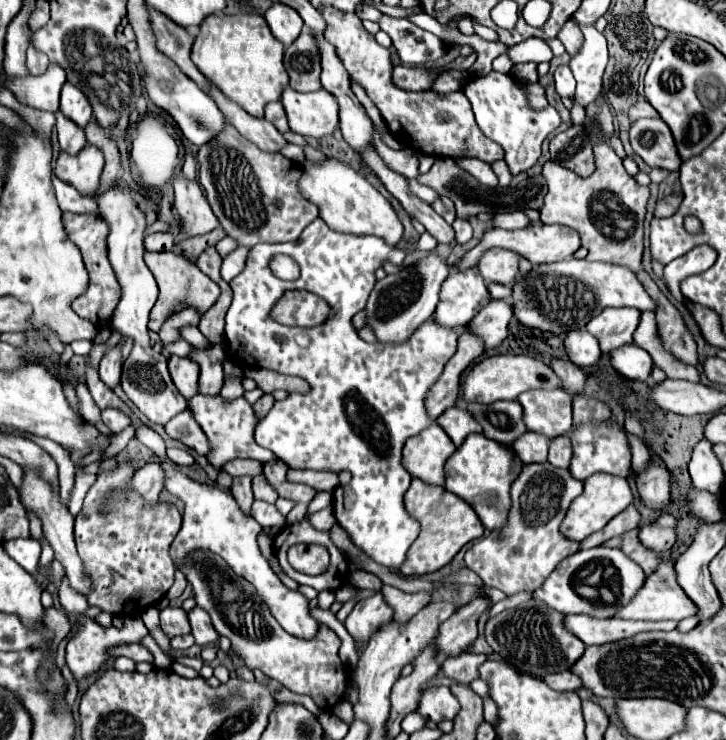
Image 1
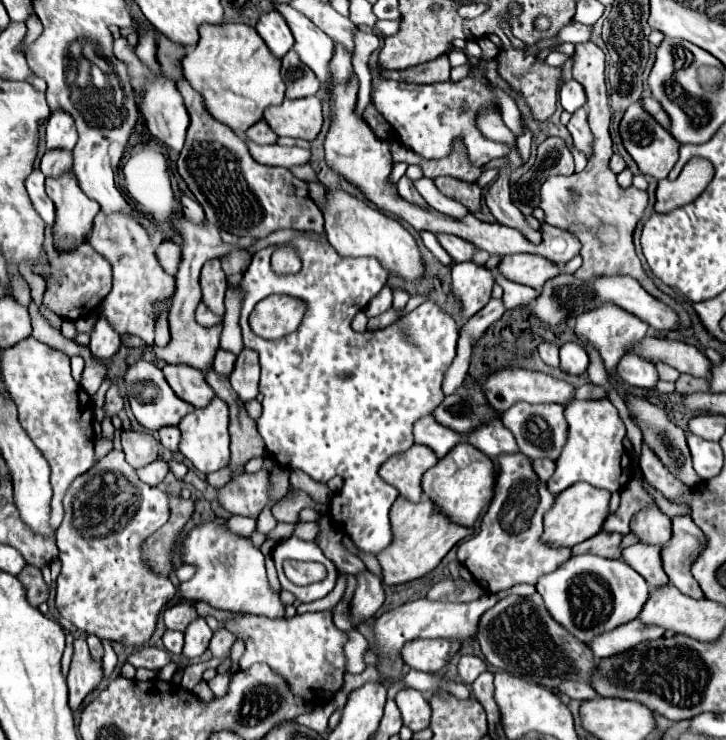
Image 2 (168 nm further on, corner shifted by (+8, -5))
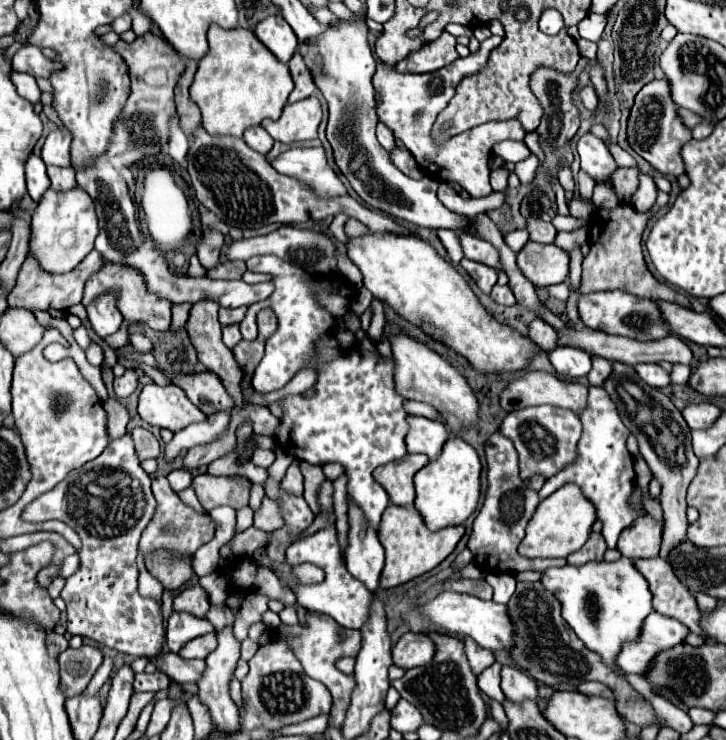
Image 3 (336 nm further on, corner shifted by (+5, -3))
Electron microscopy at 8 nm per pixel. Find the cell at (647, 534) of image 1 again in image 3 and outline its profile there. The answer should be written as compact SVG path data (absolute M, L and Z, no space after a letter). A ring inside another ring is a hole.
M635 559L633 565L649 583L649 591L653 595L653 609L661 615L673 617L685 623L693 633L701 637L701 627L697 627L697 619L701 617L693 593L673 575L671 565L661 559Z

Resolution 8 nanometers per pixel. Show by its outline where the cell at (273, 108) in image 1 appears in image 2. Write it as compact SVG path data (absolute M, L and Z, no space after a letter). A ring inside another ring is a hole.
M260 119L256 125L252 125L248 131L246 131L246 137L250 137L252 141L256 141L256 143L276 143L276 139L278 139L278 135L274 135L272 133L272 129L270 129L270 125L266 125L266 121L264 119Z

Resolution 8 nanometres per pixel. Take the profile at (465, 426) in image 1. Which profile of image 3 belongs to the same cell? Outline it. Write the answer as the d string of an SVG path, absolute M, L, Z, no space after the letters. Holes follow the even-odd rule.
M409 415L409 431L405 435L407 453L423 453L429 459L437 459L447 437L449 435L443 423Z

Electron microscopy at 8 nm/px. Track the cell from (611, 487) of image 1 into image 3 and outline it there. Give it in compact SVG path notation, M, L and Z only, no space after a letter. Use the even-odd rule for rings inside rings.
M569 483L539 503L537 511L533 513L533 519L527 523L525 537L519 543L517 551L529 559L567 557L567 555L575 553L587 541L595 519L597 519L597 515L595 515L593 503L583 497L583 493L577 485Z

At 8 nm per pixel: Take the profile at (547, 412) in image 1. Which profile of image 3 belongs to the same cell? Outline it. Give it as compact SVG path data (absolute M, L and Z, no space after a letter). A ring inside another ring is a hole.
M553 405L527 407L521 411L511 411L499 425L499 433L513 441L519 453L519 475L521 479L531 479L533 475L543 475L549 479L557 471L565 469L577 459L577 443L581 437L581 419L569 409L557 409Z

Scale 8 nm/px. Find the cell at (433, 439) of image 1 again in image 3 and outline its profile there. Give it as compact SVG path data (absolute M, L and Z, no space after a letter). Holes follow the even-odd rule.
M405 455L399 461L391 461L373 471L377 483L387 491L393 505L411 507L415 501L413 475L427 463L425 455Z

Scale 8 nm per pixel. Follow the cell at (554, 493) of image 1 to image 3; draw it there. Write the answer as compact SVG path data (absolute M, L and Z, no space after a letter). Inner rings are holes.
M493 433L485 441L485 461L487 461L487 491L485 491L485 501L479 511L479 515L473 521L473 533L469 537L467 547L475 555L475 563L483 567L487 573L489 571L499 571L499 573L519 573L519 571L545 571L549 567L561 567L567 561L565 559L527 559L517 553L517 545L521 543L525 535L525 527L529 519L533 517L537 505L539 505L539 495L537 491L531 491L525 481L519 477L517 469L517 451L513 443L499 435ZM495 453L505 453L505 461L497 463Z

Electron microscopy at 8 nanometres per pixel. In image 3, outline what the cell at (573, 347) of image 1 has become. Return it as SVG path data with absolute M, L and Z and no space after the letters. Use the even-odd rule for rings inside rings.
M557 347L549 353L549 361L563 377L577 379L591 371L591 355L577 347Z

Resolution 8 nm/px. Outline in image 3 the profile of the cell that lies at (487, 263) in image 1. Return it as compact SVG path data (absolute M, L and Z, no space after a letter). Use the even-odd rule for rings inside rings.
M529 241L517 253L517 265L535 287L549 287L567 281L569 253L557 245Z

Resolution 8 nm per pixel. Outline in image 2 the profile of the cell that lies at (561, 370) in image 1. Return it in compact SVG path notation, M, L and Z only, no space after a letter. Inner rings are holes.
M540 343L538 351L540 351L540 357L542 357L542 361L544 361L546 365L556 367L556 369L560 367L560 359L558 359L558 347L556 347L556 345L552 345L552 343Z

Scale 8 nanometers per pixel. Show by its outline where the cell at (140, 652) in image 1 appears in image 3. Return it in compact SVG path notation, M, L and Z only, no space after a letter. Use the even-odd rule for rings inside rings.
M163 653L153 663L159 669L163 669L169 677L177 679L179 683L195 683L197 679L201 679L201 675L205 671L205 661L201 661L201 659L183 659L175 653Z

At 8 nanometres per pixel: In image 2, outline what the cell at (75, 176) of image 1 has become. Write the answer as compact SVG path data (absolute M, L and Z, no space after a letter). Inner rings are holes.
M62 173L62 177L48 177L46 179L46 193L56 205L56 221L54 221L54 243L58 249L74 249L82 241L88 239L92 231L92 221L100 211L100 205L90 199L80 187L74 173Z

